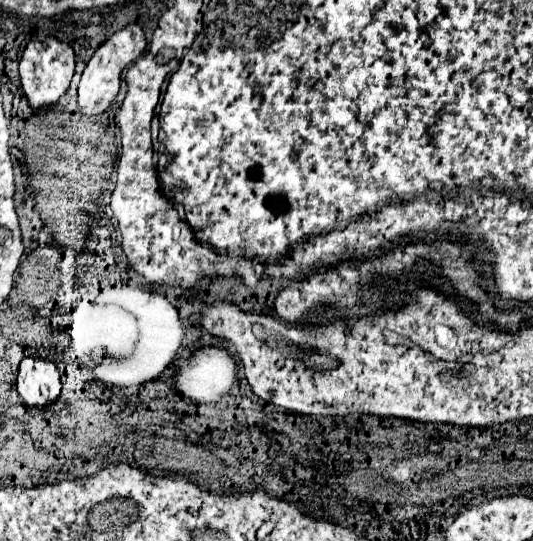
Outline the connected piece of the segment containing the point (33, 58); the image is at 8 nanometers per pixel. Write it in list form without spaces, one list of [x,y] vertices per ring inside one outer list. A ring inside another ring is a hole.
[[[54,36],[28,42],[28,46],[22,54],[22,60],[20,60],[20,80],[22,80],[22,88],[24,88],[24,94],[30,102],[30,106],[34,110],[38,110],[42,106],[56,102],[68,90],[70,80],[74,76],[74,66],[76,66],[76,60],[74,60],[74,50],[70,44],[60,42]]]

